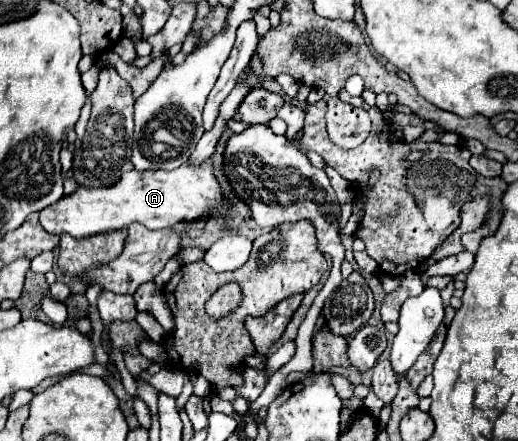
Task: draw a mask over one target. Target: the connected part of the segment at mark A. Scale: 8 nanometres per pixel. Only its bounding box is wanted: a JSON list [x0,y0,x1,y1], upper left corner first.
[40,163,230,237]

